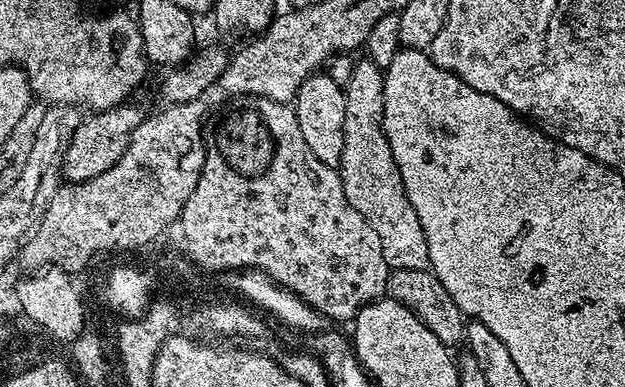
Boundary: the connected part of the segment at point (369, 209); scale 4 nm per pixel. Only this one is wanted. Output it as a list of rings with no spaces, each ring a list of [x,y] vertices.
[[[364,58],[356,62],[351,77],[345,80],[345,150],[337,171],[349,206],[377,230],[388,269],[425,268],[429,265],[429,242],[425,242],[421,218],[417,218],[417,210],[409,202],[405,182],[401,182],[399,167],[393,162],[393,150],[389,150],[383,133],[383,74],[380,65]]]

